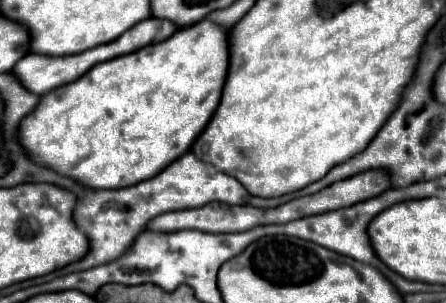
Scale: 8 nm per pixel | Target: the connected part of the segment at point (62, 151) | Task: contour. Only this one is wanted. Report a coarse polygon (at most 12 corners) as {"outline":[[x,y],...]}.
{"outline":[[210,20],[100,62],[20,124],[30,158],[126,188],[188,152],[230,68]]}

